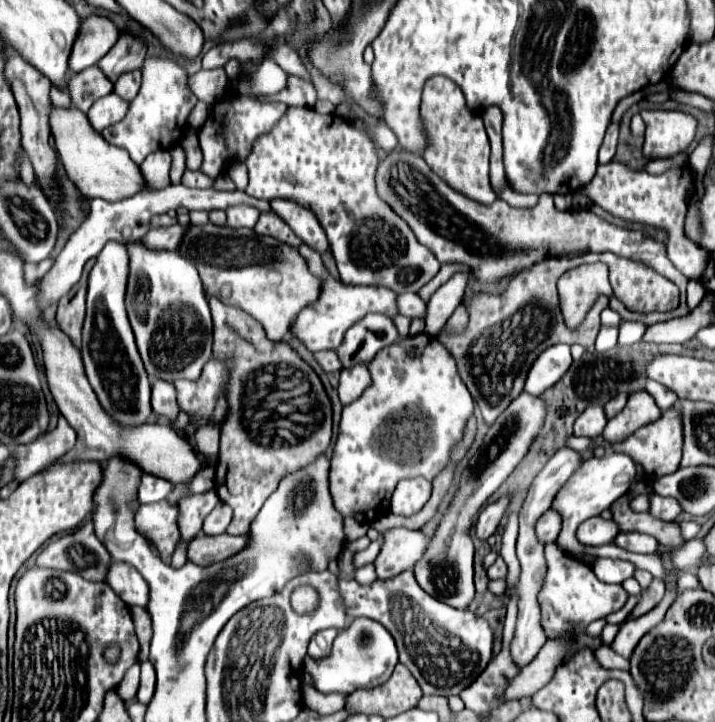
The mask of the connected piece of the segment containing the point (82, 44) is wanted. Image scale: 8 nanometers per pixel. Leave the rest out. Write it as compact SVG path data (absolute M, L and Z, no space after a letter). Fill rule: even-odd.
M93 15L81 23L79 35L69 55L69 73L79 73L85 67L97 65L103 55L115 45L119 29L107 17Z

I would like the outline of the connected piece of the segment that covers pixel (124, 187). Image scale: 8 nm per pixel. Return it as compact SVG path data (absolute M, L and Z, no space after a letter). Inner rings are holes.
M51 105L49 129L55 139L55 147L65 167L65 173L75 183L81 195L89 199L101 197L105 201L117 201L135 195L145 187L145 179L139 167L129 159L129 153L125 153L121 147L113 147L111 143L107 143L103 135L91 127L85 113L77 111L75 107L63 109Z

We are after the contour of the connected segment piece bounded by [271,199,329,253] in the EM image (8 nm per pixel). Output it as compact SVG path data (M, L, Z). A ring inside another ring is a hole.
M273 199L271 207L277 215L281 215L281 219L285 219L285 223L289 223L289 227L293 227L293 233L305 245L309 245L317 253L327 251L327 237L311 211L305 211L303 207L297 207L297 203L289 203L285 199Z

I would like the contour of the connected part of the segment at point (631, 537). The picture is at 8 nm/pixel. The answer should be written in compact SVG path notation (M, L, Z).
M619 533L615 537L615 545L633 553L655 553L659 549L659 541L643 533Z

